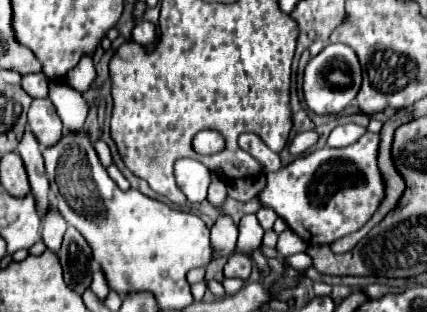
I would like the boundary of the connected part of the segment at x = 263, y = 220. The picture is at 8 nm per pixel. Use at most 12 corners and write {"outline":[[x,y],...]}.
{"outline":[[262,209],[256,213],[258,223],[265,231],[272,229],[278,219],[272,209]]}

